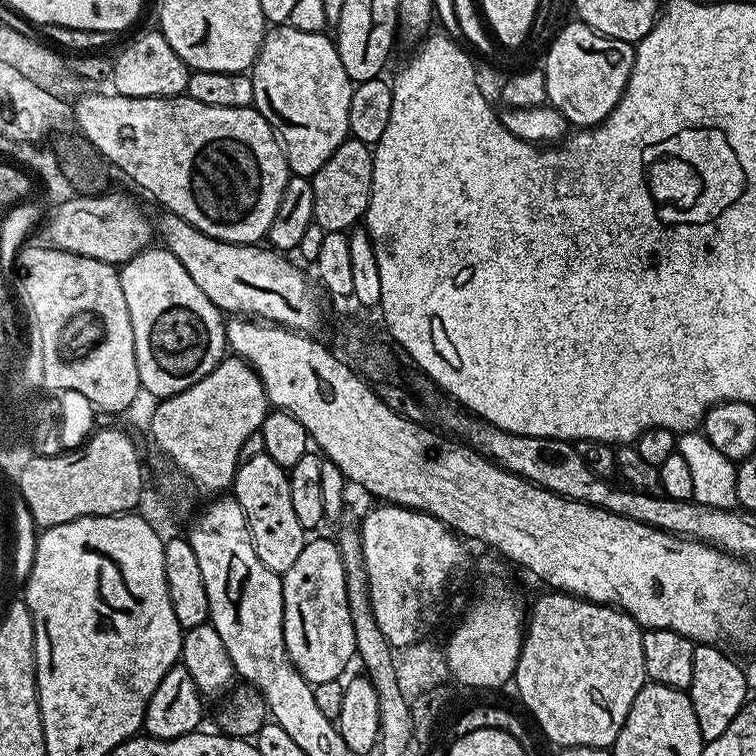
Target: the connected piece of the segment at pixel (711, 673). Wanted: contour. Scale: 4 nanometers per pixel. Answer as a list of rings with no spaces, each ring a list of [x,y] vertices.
[[[715,644],[695,645],[694,678],[686,690],[694,706],[694,718],[698,718],[698,730],[706,742],[722,738],[726,726],[734,722],[750,696],[743,667],[739,663],[736,665],[726,653],[720,651],[724,650]]]

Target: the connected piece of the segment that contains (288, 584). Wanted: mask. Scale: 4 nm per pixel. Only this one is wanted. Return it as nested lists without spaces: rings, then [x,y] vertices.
[[[329,537],[305,541],[297,561],[281,575],[281,580],[283,640],[296,672],[313,686],[338,680],[357,653],[344,564],[335,541]]]

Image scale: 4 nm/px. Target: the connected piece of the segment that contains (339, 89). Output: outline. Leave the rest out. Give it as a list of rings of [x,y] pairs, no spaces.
[[[288,24],[269,27],[250,75],[254,86],[252,104],[279,137],[288,157],[289,173],[311,178],[350,136],[348,119],[354,81],[342,67],[335,39],[324,32],[306,34],[306,30],[294,30]]]

